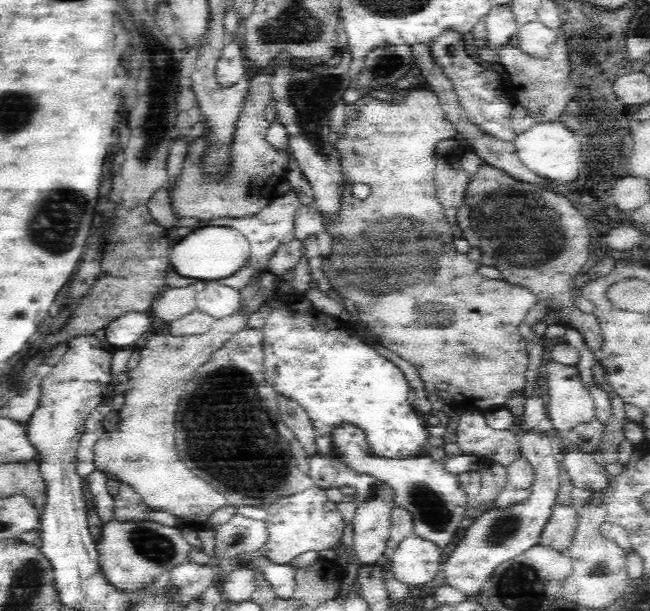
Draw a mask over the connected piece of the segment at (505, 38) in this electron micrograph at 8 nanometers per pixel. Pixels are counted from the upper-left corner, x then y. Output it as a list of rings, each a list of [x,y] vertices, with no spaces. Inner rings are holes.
[[[494,6],[484,18],[484,28],[488,30],[488,48],[494,50],[502,44],[508,44],[516,34],[516,18],[512,6]]]

